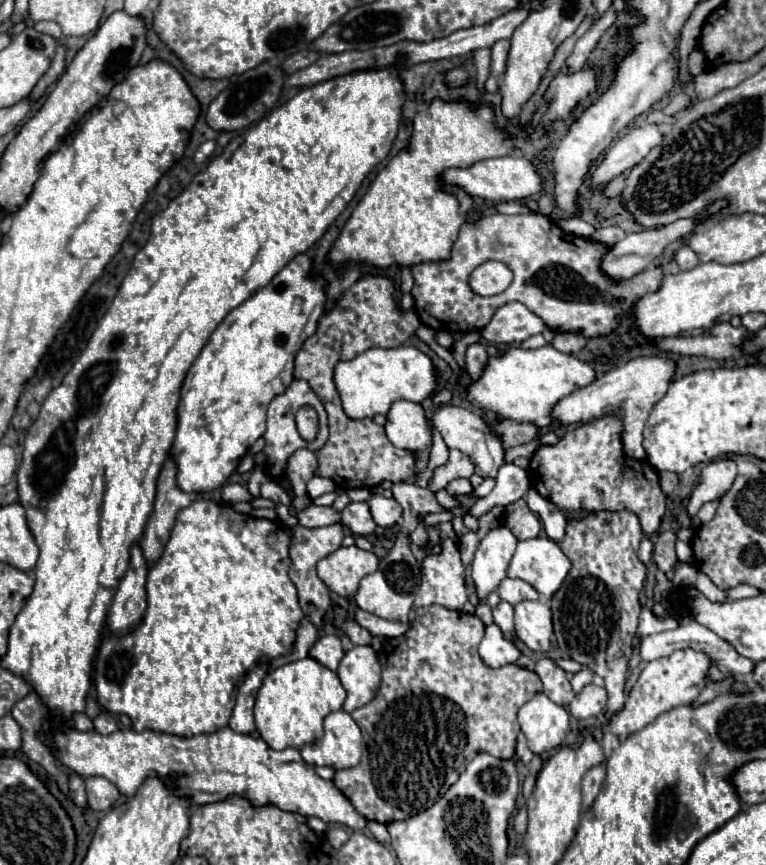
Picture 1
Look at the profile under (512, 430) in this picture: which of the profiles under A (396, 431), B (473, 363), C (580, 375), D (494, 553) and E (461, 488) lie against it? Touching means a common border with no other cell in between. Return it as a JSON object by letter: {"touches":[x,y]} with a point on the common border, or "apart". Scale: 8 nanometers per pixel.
{"A":"apart","B":"apart","C":{"touches":[520,421]},"D":"apart","E":"apart"}

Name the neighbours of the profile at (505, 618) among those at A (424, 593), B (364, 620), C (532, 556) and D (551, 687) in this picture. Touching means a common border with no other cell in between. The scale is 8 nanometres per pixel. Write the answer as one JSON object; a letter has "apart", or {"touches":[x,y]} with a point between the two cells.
{"A":"apart","B":"apart","C":"apart","D":"apart"}

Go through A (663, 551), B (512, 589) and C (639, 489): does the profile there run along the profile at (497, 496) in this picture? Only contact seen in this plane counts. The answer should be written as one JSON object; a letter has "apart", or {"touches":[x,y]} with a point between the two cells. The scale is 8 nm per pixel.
{"A":"apart","B":"apart","C":{"touches":[528,477]}}

